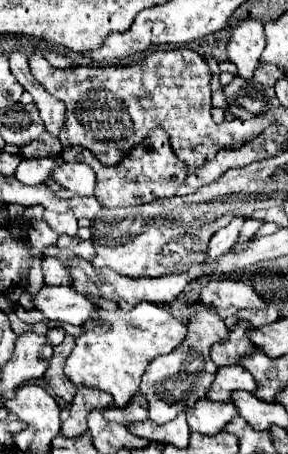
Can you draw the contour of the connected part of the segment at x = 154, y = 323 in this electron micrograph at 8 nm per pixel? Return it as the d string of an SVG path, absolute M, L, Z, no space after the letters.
M143 301L139 311L141 321L103 321L95 319L85 323L83 335L77 337L73 353L65 359L65 375L79 387L101 389L113 395L117 407L127 407L133 395L139 393L141 375L147 365L165 353L175 351L187 335L185 323L175 319L165 307Z

